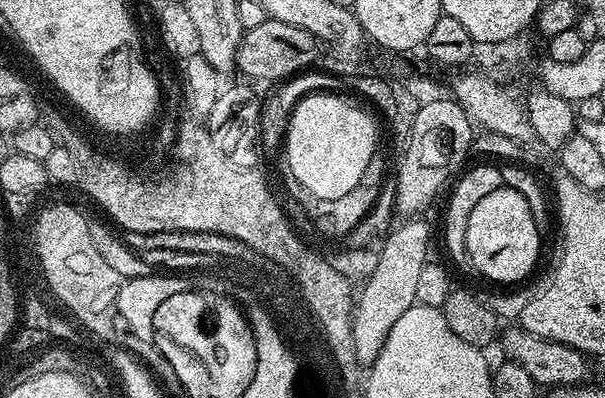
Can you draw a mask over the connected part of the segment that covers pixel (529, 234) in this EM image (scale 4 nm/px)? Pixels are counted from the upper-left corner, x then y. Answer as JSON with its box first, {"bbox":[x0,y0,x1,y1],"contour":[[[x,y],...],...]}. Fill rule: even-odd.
{"bbox":[465,187,540,283],"contour":[[[506,187],[489,191],[489,195],[473,207],[473,215],[469,215],[465,253],[481,276],[491,281],[519,283],[522,277],[530,275],[539,257],[539,233],[540,226],[535,224],[529,203],[525,203],[520,193]]]}

